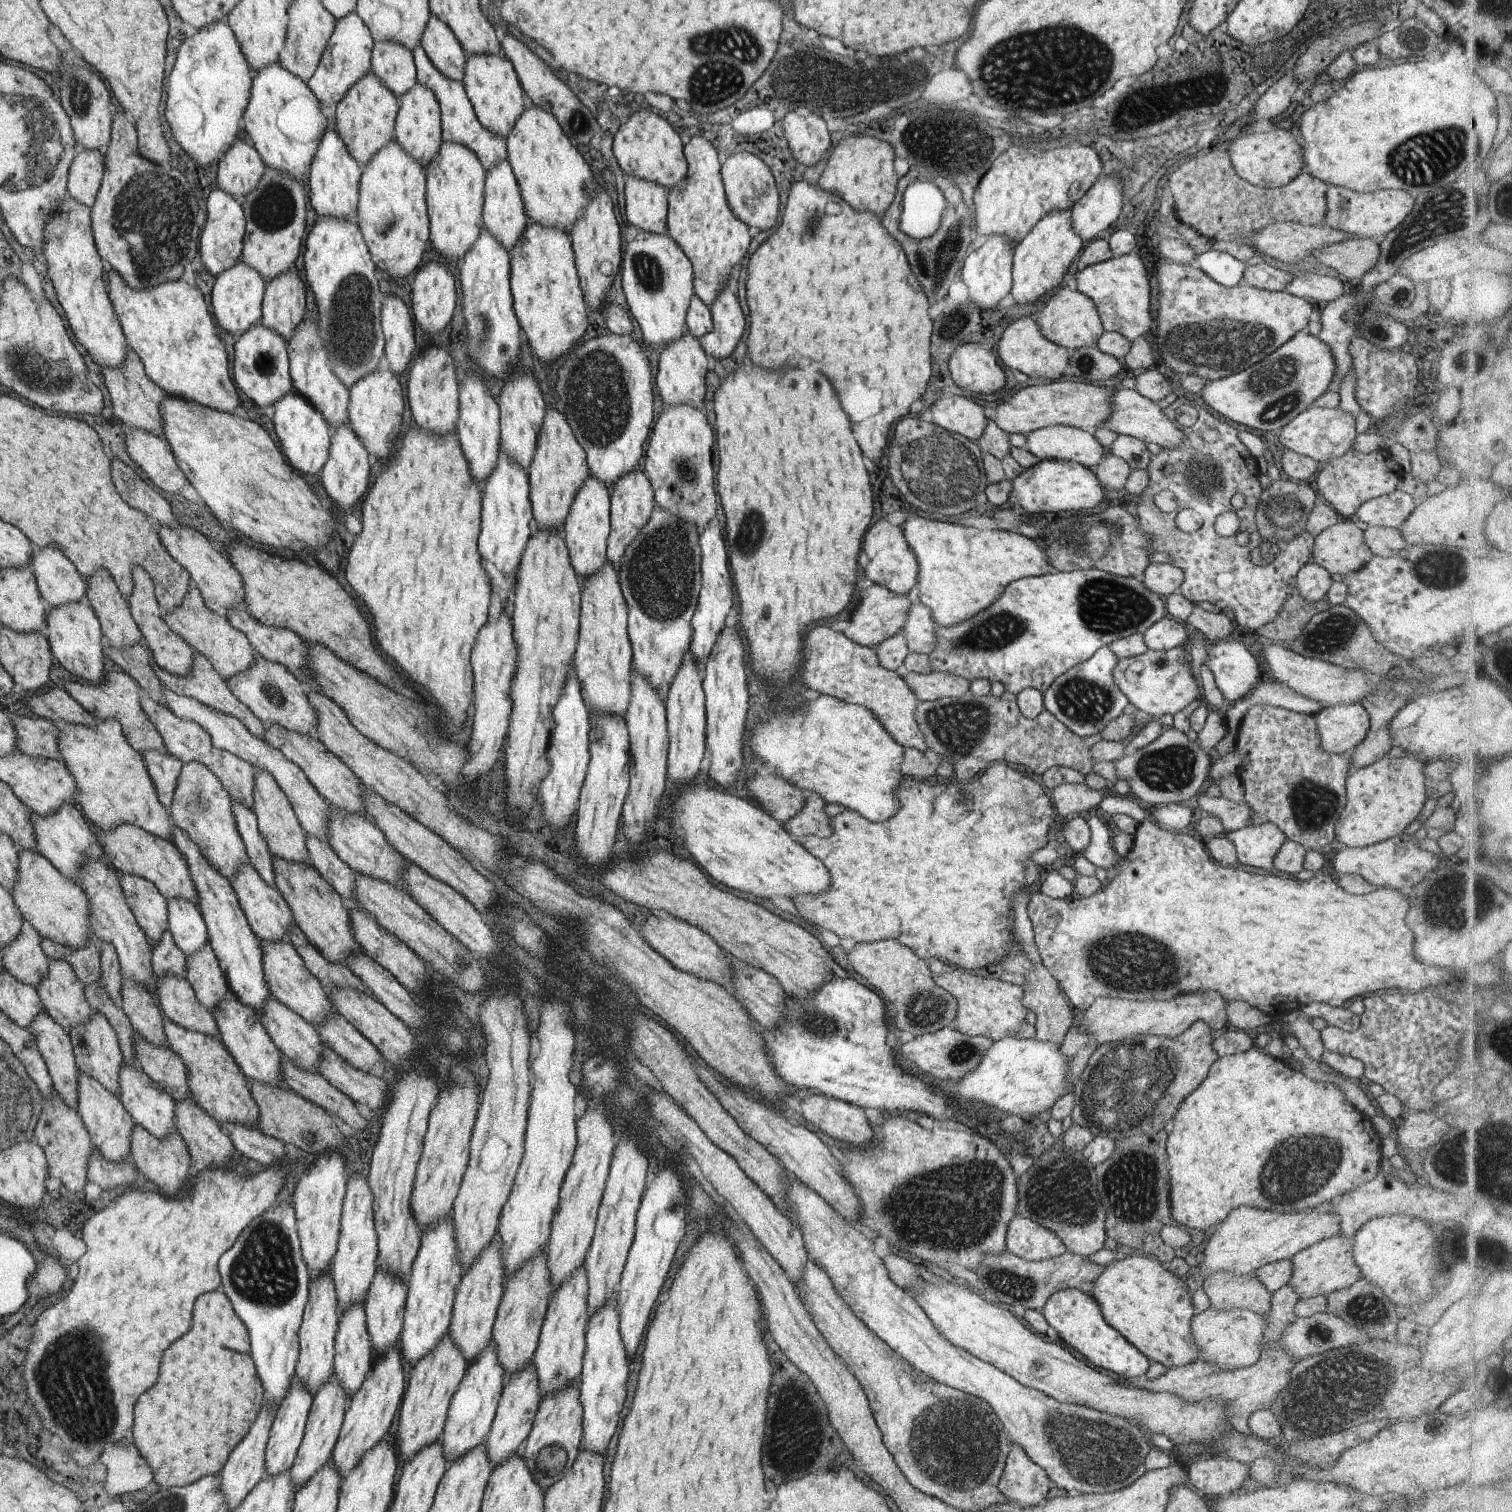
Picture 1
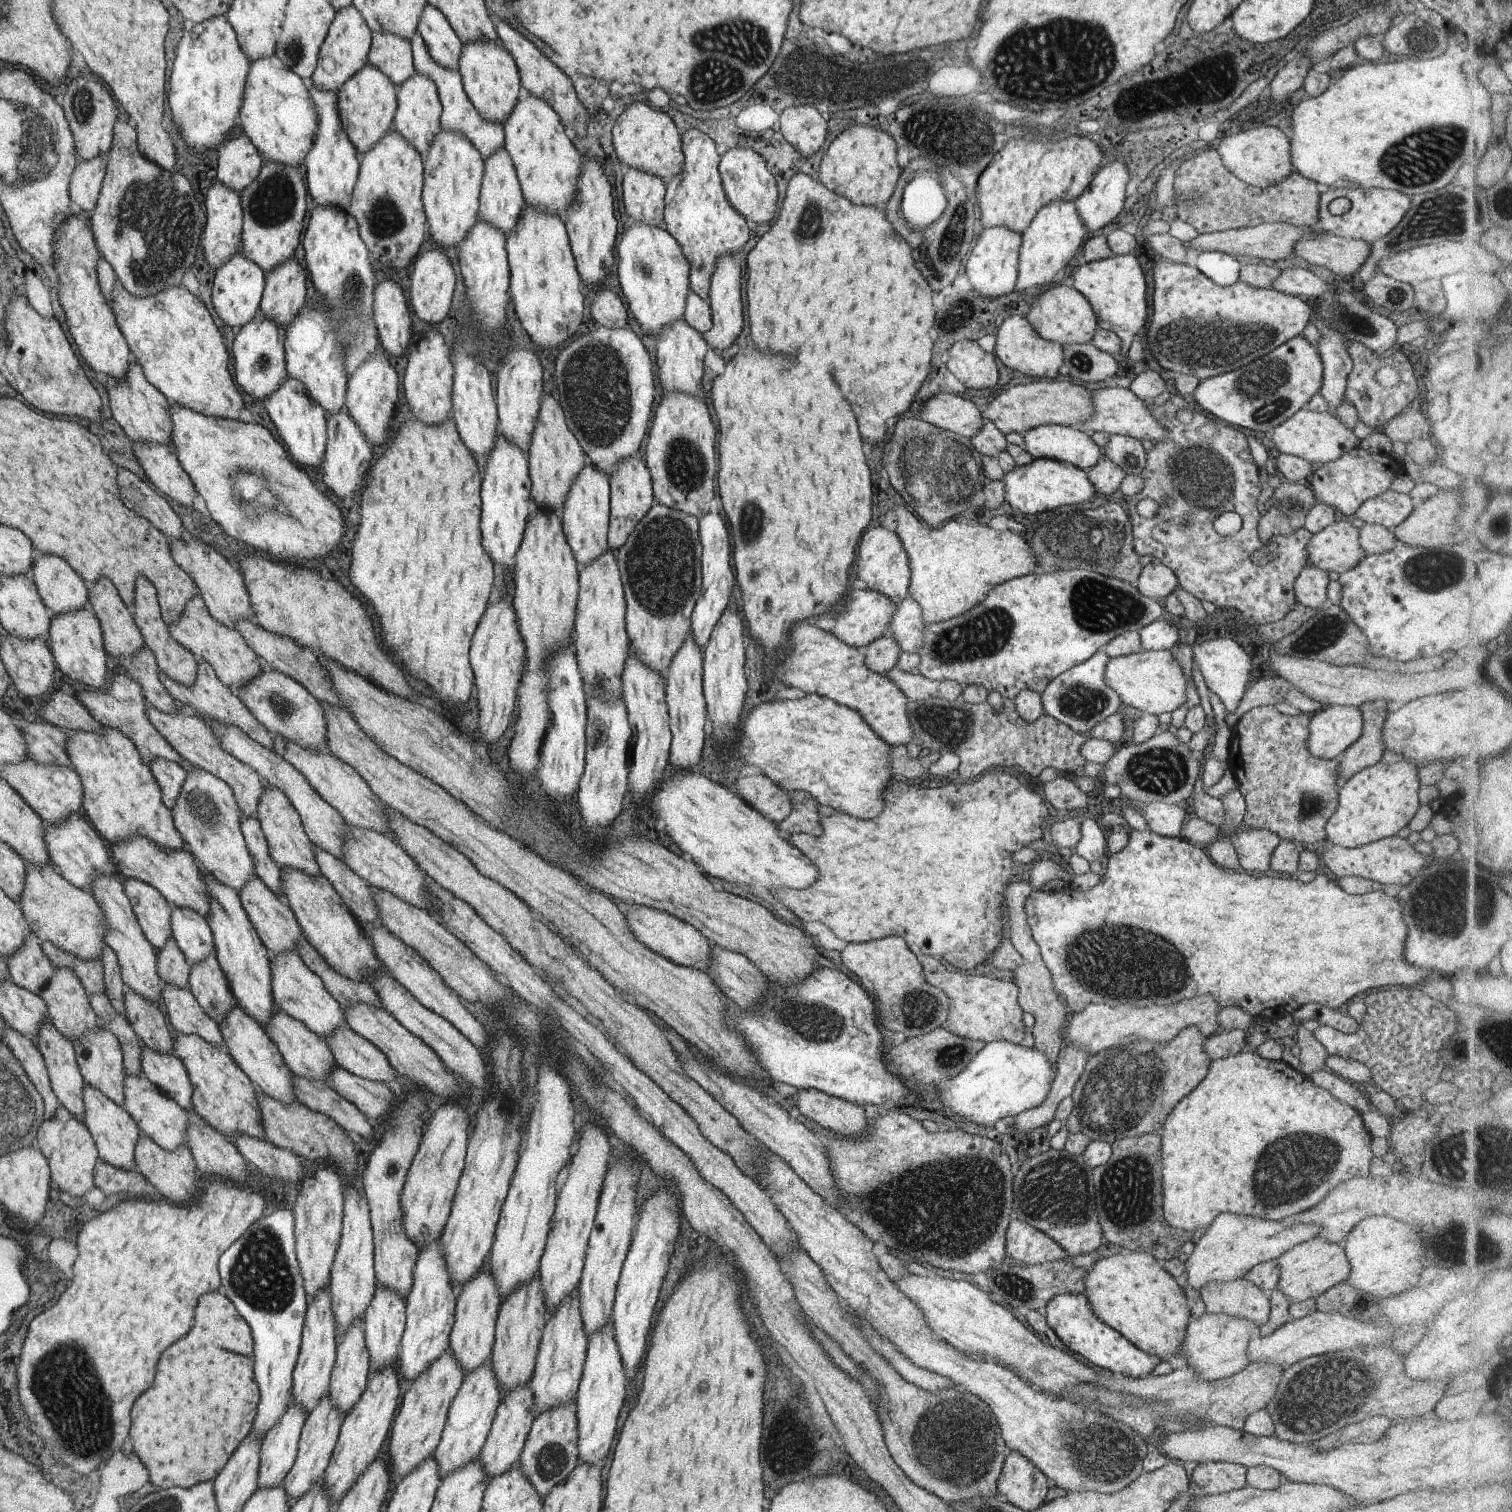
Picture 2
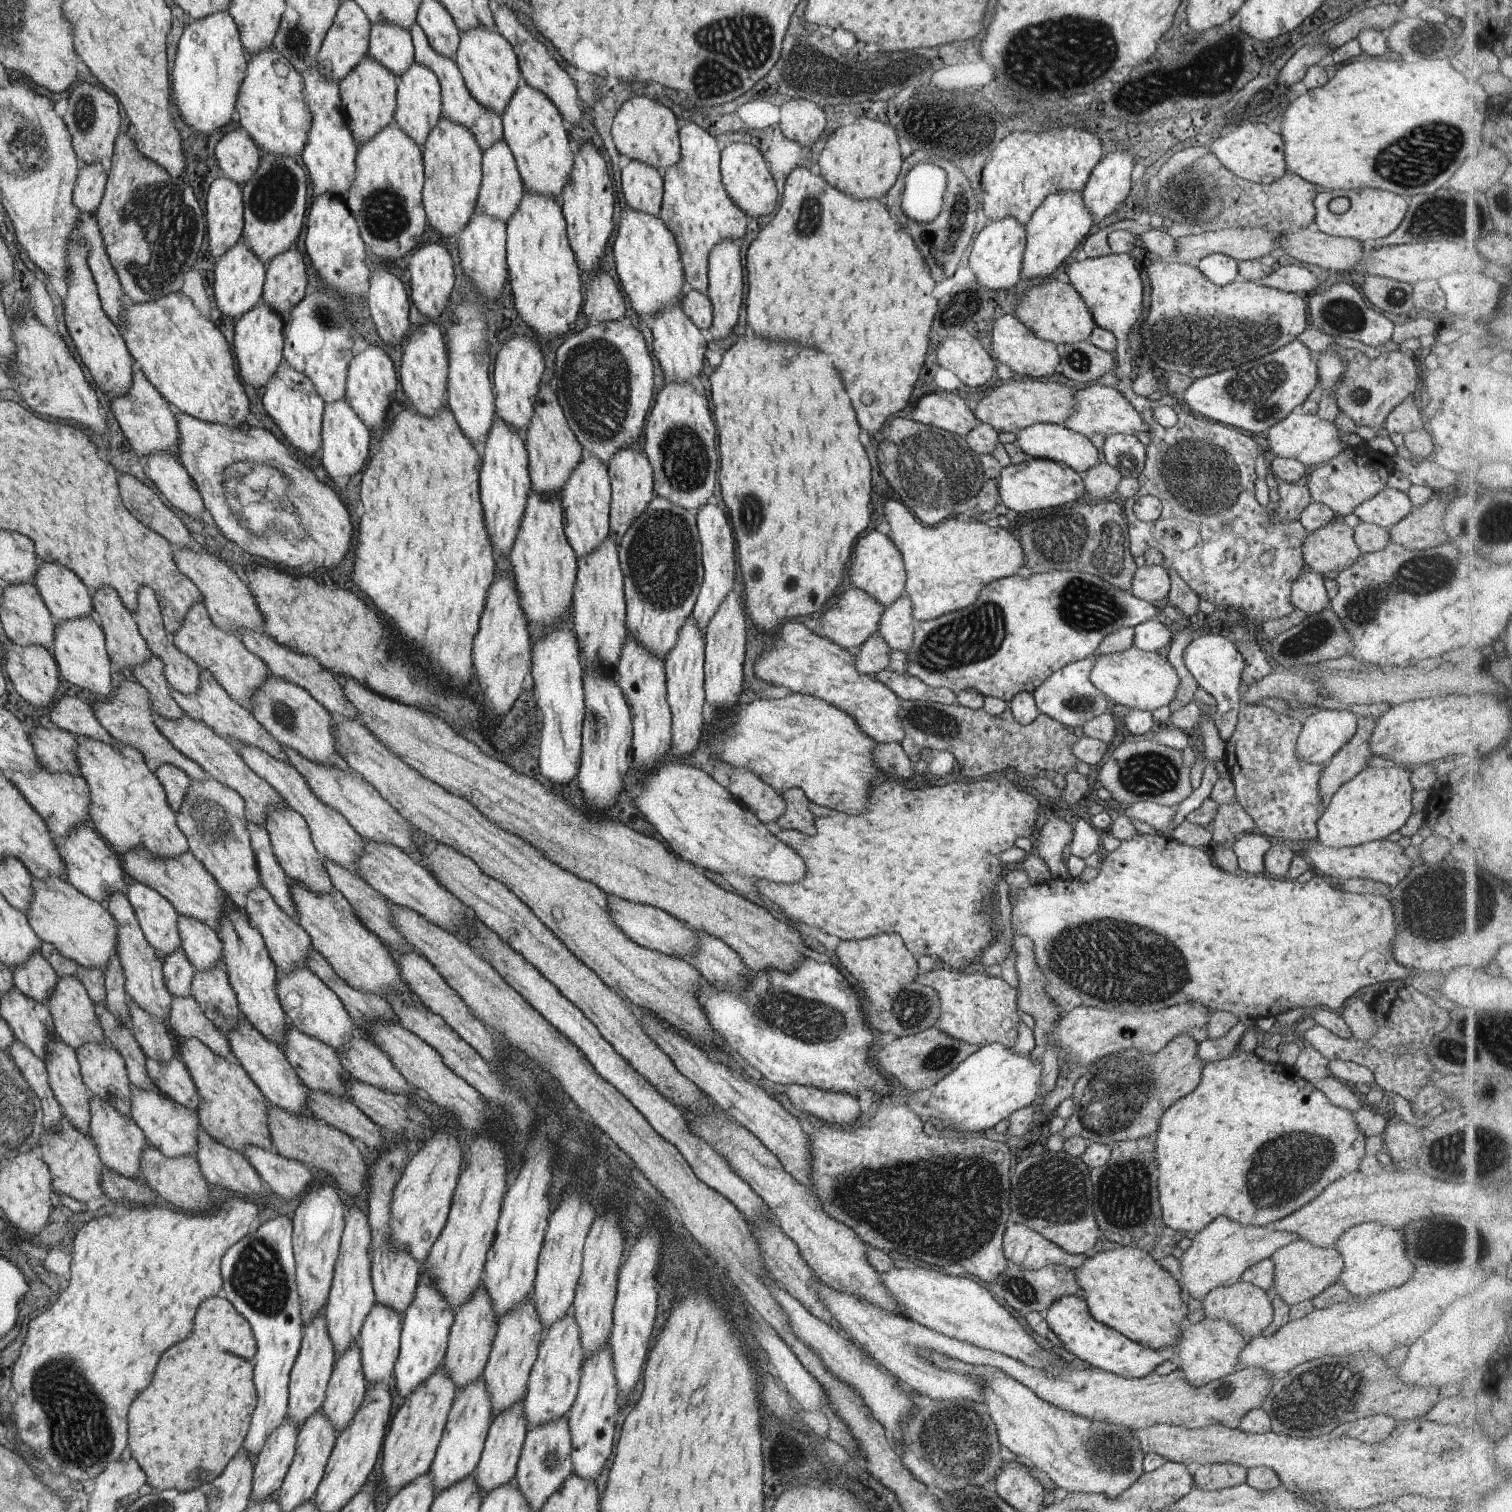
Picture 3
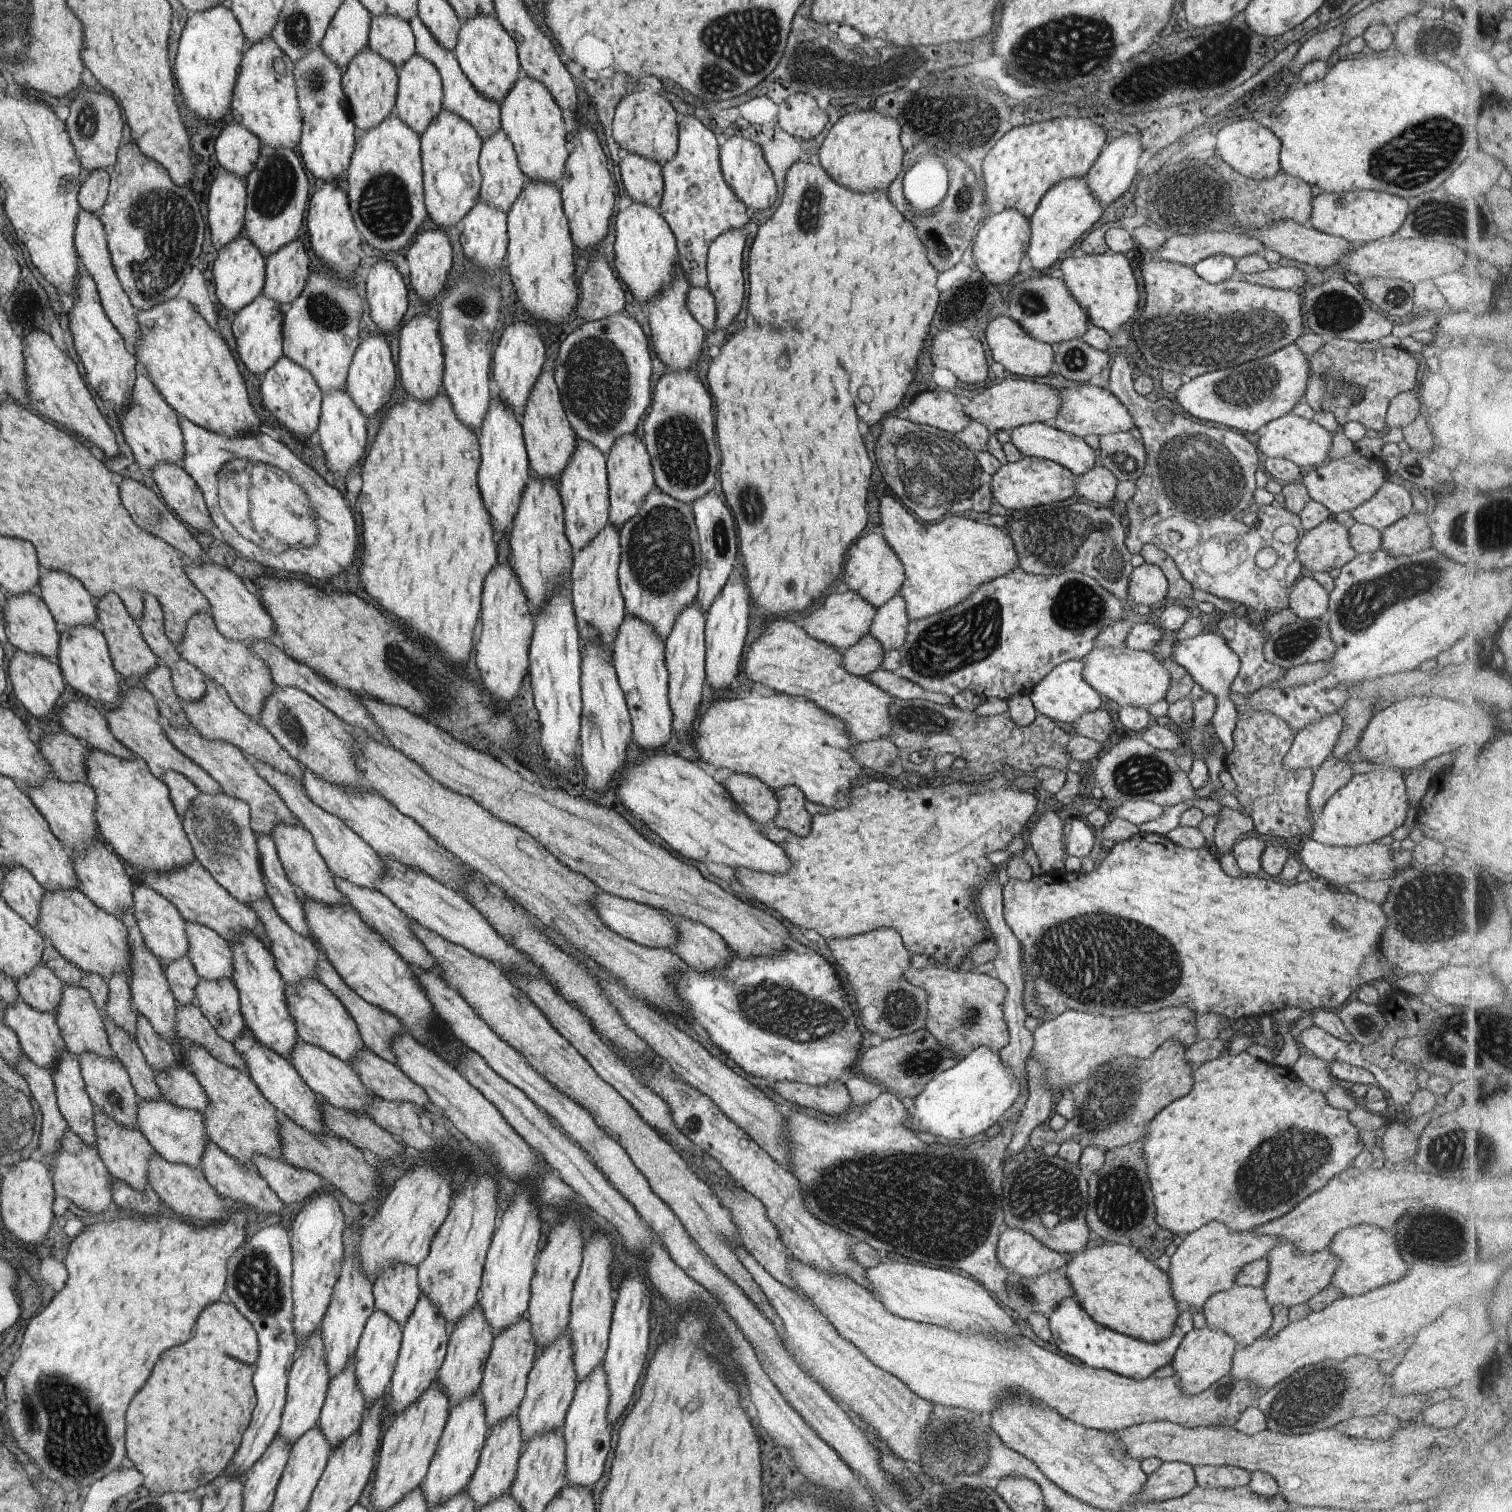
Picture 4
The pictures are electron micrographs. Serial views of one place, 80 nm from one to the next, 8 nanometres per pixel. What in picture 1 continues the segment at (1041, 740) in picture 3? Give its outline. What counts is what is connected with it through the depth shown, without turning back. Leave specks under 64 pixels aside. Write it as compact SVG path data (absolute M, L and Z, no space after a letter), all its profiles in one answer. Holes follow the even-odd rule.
M968 690L958 697L917 702L914 717L920 731L924 732L925 745L929 746L931 750L935 750L937 754L943 754L949 760L953 760L953 774L957 778L969 779L973 774L981 772L983 768L986 769L991 763L1017 764L1017 766L1025 766L1031 772L1040 775L1051 767L1067 767L1086 775L1092 772L1091 768L1097 762L1091 756L1090 748L1096 742L1103 740L1099 733L1088 737L1078 737L1045 710L1031 719L1025 718L1016 705L1016 695L1007 691L1004 691L999 698L990 692L983 696L975 696Z

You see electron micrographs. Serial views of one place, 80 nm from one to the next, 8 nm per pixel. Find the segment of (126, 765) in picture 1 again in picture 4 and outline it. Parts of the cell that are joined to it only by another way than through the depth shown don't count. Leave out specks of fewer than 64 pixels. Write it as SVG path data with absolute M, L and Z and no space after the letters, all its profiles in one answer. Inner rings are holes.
M89 747L89 752L84 756L84 769L85 782L94 789L96 796L95 818L98 836L113 852L127 861L134 874L138 876L149 871L166 873L193 862L195 859L193 848L182 828L181 818L175 812L170 800L167 785L150 772L146 761L137 756L122 759Z

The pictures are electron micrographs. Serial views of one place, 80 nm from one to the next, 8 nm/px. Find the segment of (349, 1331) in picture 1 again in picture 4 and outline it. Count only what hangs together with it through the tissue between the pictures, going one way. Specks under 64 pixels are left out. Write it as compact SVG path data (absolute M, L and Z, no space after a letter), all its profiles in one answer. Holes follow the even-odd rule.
M354 1358L337 1375L333 1375L317 1425L331 1447L358 1430L363 1412L363 1395L354 1373Z

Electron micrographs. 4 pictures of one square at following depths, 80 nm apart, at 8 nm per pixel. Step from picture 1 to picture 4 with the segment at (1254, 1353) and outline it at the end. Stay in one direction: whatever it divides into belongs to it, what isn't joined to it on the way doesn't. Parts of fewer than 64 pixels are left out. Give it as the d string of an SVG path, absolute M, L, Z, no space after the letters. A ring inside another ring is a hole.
M1206 1326L1192 1328L1179 1341L1170 1365L1180 1382L1180 1390L1184 1395L1196 1395L1203 1392L1210 1384L1230 1372L1232 1354L1238 1346L1231 1335L1221 1331L1219 1327Z

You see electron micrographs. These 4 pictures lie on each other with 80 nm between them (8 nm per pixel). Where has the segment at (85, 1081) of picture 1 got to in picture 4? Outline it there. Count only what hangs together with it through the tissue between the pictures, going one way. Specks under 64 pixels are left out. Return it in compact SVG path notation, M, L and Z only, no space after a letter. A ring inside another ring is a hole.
M97 1106L94 1108L93 1122L96 1139L93 1145L98 1151L98 1156L102 1159L102 1163L106 1165L109 1176L122 1180L136 1191L147 1190L147 1162L154 1152L149 1141L142 1135L142 1132L139 1132L138 1128L125 1127Z

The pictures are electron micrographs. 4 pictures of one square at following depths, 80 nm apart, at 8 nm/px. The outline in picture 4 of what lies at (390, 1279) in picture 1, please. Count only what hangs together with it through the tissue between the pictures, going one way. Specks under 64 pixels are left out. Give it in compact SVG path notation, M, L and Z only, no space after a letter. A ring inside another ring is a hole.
M374 1310L363 1327L357 1350L354 1352L354 1373L358 1380L358 1387L369 1403L374 1403L387 1395L385 1388L391 1380L394 1364L398 1356L399 1328L387 1313Z

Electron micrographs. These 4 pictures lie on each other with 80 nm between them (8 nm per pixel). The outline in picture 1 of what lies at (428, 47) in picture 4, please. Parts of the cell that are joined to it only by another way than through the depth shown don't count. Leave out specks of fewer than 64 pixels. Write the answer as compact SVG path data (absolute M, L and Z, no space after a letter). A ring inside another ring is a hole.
M418 45L413 50L414 67L417 69L417 82L420 85L426 86L434 93L434 97L438 100L439 108L441 109L441 127L442 140L450 143L459 143L465 145L471 152L474 152L482 163L482 167L487 170L492 169L502 160L507 160L506 140L479 124L478 117L474 115L473 105L470 103L469 97L463 85L459 81L449 80L444 77L431 64L426 52L423 52L421 45Z

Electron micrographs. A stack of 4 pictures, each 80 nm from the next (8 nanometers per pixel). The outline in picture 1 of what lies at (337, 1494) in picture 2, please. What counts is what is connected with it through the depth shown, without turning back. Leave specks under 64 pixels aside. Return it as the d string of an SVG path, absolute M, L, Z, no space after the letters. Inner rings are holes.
M389 1347L384 1353L377 1354L374 1366L366 1372L360 1387L352 1394L350 1407L347 1408L346 1418L343 1419L342 1432L332 1456L332 1463L340 1476L340 1482L353 1472L358 1466L359 1459L381 1440L381 1436L385 1437L385 1432L389 1430L393 1420L393 1410L401 1406L401 1394L405 1394L401 1358L397 1347Z

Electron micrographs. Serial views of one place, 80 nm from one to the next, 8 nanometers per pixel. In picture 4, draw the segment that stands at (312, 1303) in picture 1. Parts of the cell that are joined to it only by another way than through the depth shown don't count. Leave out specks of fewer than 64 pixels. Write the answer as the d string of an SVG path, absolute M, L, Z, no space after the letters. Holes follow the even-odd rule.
M320 1330L306 1340L300 1350L299 1356L295 1357L290 1370L290 1379L287 1380L286 1410L282 1412L282 1427L278 1430L288 1443L293 1444L297 1439L315 1426L319 1408L322 1408L325 1386L329 1380L329 1369L326 1367L326 1351L322 1341Z

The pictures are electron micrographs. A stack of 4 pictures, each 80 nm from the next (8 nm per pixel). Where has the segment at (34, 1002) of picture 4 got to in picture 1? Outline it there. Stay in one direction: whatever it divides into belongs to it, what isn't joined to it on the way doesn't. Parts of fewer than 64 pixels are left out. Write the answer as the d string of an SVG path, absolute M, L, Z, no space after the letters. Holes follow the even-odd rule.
M23 921L22 930L1 952L3 970L23 984L35 988L46 975L49 958L43 952L39 932L29 921Z

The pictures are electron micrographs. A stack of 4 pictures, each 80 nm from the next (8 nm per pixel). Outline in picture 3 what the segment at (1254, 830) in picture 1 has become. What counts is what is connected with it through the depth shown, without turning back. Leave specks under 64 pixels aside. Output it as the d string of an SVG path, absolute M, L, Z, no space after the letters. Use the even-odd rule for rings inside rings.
M1250 833L1238 836L1231 844L1235 853L1240 872L1261 873L1264 872L1263 855L1271 846L1271 839L1267 840L1264 834Z

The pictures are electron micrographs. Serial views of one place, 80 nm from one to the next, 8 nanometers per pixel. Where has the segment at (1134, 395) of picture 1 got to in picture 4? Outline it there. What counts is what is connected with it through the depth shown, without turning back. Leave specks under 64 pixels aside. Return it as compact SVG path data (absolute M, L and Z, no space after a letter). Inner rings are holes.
M1084 383L1073 388L1060 389L1059 392L1060 407L1051 422L1051 425L1059 430L1083 438L1086 434L1101 436L1107 433L1128 432L1135 427L1130 412L1108 389Z

